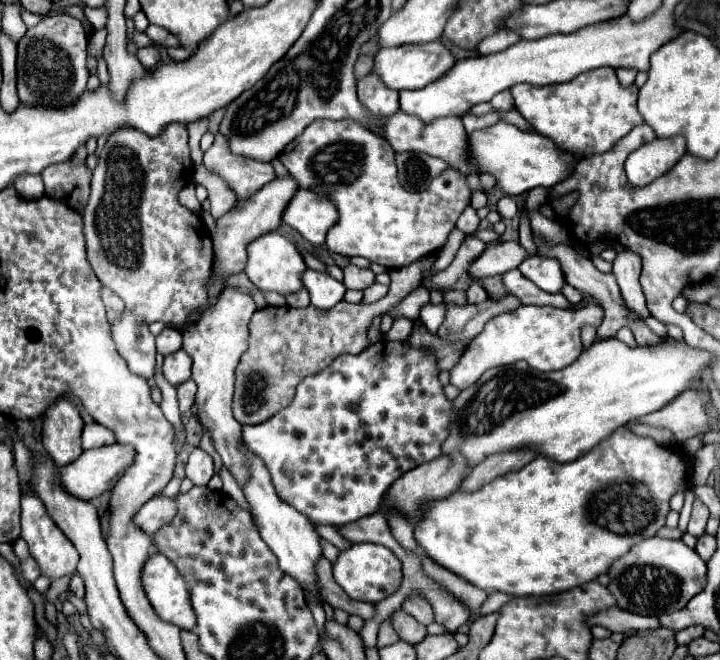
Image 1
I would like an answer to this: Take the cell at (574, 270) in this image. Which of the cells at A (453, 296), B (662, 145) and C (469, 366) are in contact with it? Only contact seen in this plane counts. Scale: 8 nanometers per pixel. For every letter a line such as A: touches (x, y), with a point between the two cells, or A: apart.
A: apart
B: apart
C: touches (603, 313)

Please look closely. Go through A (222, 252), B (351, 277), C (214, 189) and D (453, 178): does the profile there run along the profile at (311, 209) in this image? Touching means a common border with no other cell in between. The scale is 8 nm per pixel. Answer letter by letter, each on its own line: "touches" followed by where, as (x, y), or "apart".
A: touches (287, 204)
B: apart
C: apart
D: touches (333, 205)

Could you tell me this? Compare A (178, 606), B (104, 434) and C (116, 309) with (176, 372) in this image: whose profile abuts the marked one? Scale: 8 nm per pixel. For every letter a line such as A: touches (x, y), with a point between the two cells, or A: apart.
A: apart
B: apart
C: apart

